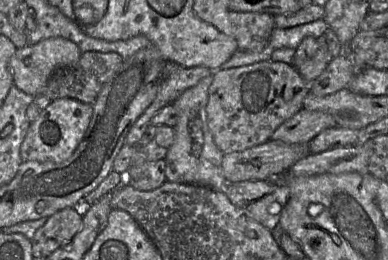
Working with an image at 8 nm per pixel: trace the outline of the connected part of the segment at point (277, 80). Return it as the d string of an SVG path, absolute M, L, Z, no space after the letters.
M263 61L239 68L216 70L206 105L208 129L215 144L224 154L265 143L282 123L303 109L303 100L309 92L310 84L302 78L298 70L283 62Z

